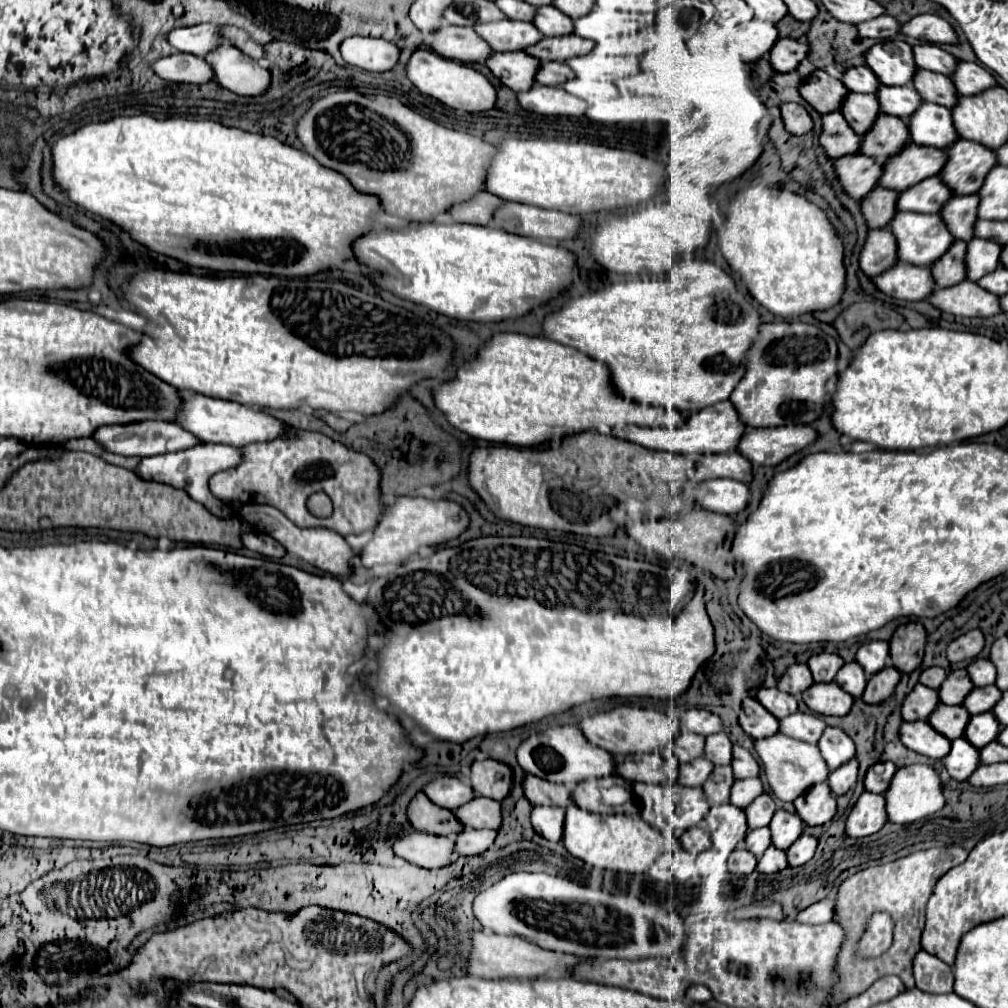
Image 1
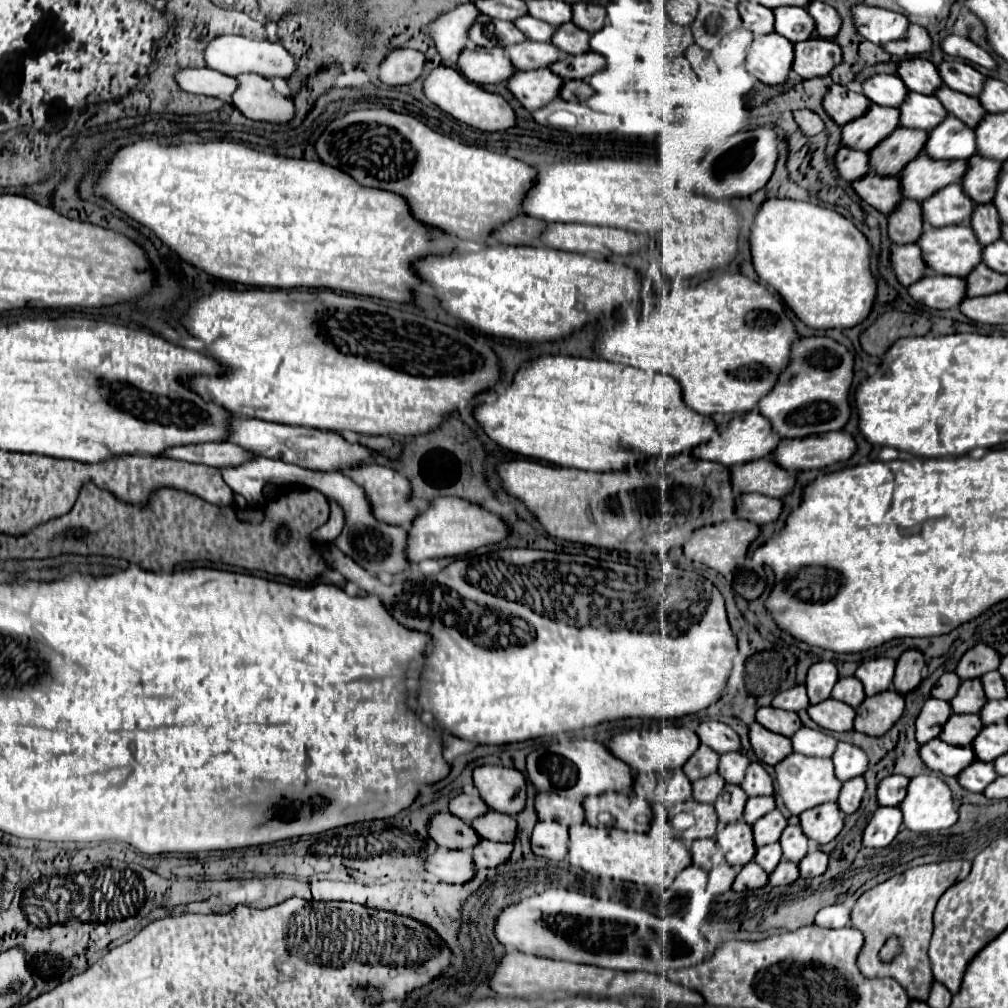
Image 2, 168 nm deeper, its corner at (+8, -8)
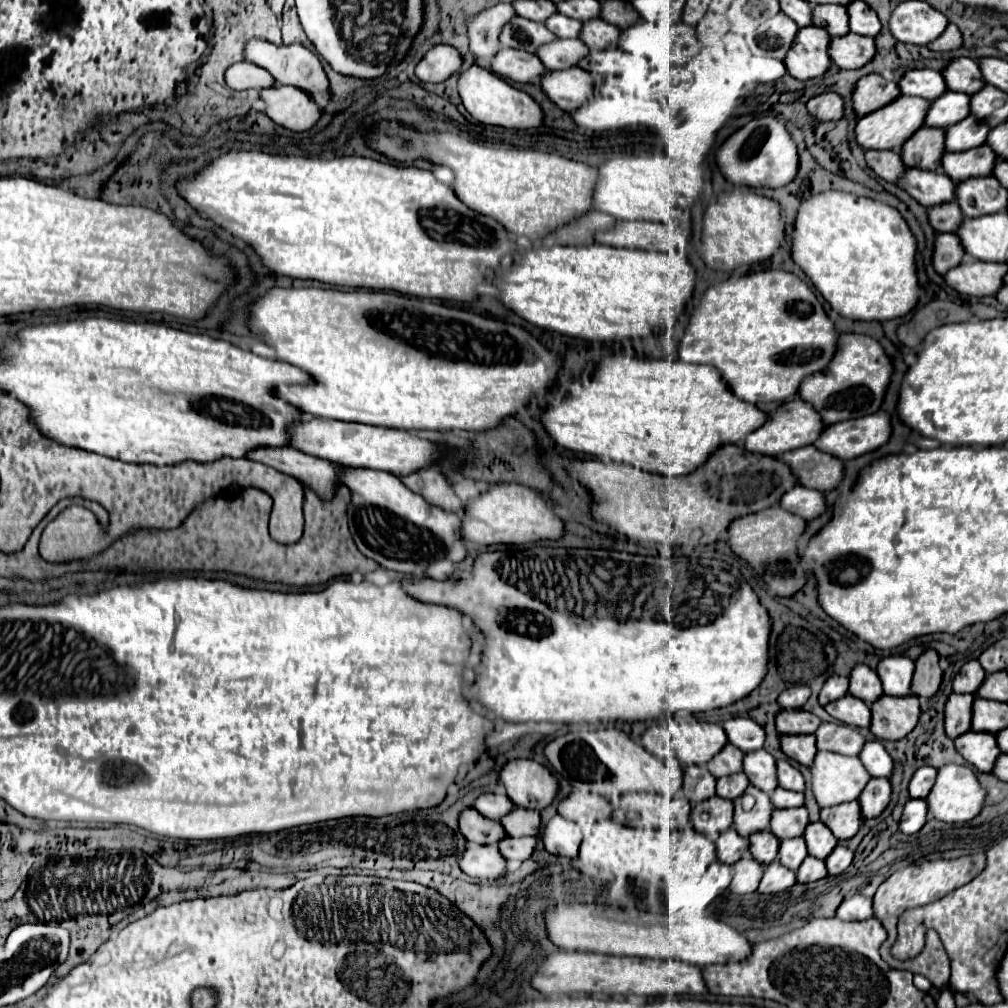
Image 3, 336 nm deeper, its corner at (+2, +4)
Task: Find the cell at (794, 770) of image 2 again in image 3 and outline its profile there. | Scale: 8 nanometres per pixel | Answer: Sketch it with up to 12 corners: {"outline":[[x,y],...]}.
{"outline":[[817,751],[819,807],[857,799],[871,777],[859,757]]}

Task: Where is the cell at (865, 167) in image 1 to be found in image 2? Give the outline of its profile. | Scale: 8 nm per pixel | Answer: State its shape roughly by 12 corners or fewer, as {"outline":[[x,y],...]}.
{"outline":[[867,175],[853,183],[863,201],[881,213],[901,203],[897,177]]}

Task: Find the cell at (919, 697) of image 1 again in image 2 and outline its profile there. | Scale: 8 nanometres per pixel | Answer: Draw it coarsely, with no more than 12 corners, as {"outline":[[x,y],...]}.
{"outline":[[935,699],[923,705],[915,721],[921,745],[937,739],[953,715],[947,701]]}

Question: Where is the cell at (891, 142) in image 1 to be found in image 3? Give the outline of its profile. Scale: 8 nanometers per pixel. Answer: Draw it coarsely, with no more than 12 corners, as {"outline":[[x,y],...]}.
{"outline":[[923,125],[901,147],[903,165],[935,171],[945,129]]}

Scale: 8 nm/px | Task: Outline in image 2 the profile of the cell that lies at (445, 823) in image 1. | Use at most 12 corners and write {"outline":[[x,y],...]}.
{"outline":[[451,813],[435,815],[429,835],[439,847],[473,849],[475,829]]}

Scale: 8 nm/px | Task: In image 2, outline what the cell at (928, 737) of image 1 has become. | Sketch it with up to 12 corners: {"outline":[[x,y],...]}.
{"outline":[[933,739],[921,745],[929,769],[957,777],[975,761],[971,747]]}

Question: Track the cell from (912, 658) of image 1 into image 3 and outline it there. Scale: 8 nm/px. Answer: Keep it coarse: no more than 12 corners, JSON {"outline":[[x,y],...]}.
{"outline":[[925,649],[915,661],[911,693],[931,697],[941,683],[939,655]]}

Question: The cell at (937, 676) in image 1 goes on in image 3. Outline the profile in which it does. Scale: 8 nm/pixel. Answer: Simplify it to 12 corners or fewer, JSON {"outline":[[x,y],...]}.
{"outline":[[967,661],[953,679],[955,693],[975,693],[987,673]]}

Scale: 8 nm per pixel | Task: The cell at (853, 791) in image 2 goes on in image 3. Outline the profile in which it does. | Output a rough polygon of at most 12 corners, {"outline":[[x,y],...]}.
{"outline":[[871,777],[857,799],[863,817],[877,817],[891,797],[885,777]]}

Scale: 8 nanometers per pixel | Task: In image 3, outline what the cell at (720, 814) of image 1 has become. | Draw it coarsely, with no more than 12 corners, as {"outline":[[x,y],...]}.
{"outline":[[769,831],[751,833],[749,853],[759,863],[777,857],[779,839]]}

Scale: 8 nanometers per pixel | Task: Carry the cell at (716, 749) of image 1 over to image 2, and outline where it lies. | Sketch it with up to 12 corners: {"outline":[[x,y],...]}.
{"outline":[[725,753],[719,775],[741,785],[749,759],[743,753]]}

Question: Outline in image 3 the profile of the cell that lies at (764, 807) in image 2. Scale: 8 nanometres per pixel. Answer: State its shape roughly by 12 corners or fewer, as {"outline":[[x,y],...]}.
{"outline":[[775,789],[771,793],[773,807],[799,807],[803,793]]}

